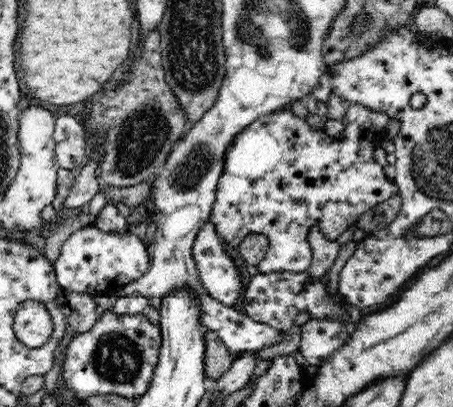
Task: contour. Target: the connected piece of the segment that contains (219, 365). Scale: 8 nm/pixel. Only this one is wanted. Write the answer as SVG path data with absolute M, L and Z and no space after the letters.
M205 331L204 374L210 379L219 379L232 366L236 356L230 354L228 347L214 331Z

